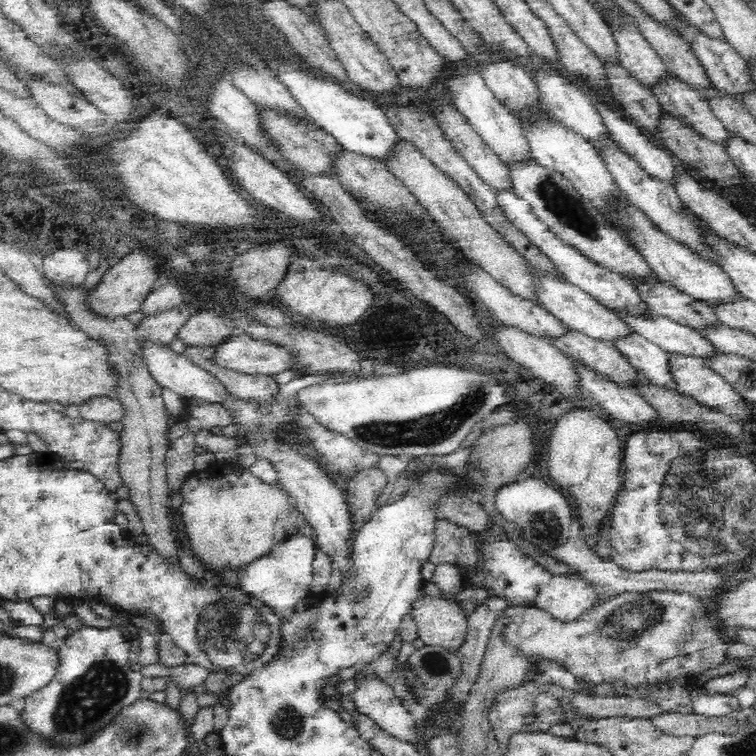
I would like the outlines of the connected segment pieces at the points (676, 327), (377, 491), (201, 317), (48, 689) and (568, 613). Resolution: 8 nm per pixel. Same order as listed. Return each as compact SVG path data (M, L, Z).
M640 317L625 321L639 336L658 346L669 357L692 357L704 361L709 367L721 355L706 337L666 318Z
M378 468L360 469L347 481L347 487L342 490L350 523L346 541L352 540L360 526L368 522L386 483L386 475Z
M208 310L190 316L174 335L189 349L216 348L230 333L222 317Z
M81 626L71 630L65 637L65 644L56 650L57 666L52 680L29 694L24 699L24 708L19 712L20 725L29 731L41 744L48 745L48 749L76 749L92 741L96 734L103 733L111 722L119 716L127 706L138 701L142 689L142 674L130 669L128 655L132 648L132 638L129 638L121 628L98 629Z
M556 577L540 589L534 608L553 622L569 624L592 609L598 589L588 587L578 577Z

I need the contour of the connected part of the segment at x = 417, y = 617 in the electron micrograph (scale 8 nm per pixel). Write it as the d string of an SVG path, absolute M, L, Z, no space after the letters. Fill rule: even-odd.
M420 594L419 598L413 600L409 609L409 621L416 626L417 638L422 640L424 644L441 646L442 648L455 651L466 639L467 618L456 603L449 602L448 599Z

